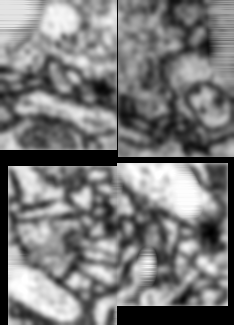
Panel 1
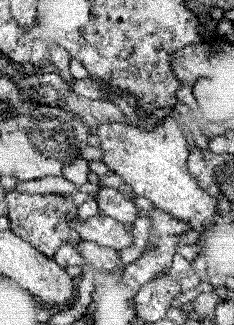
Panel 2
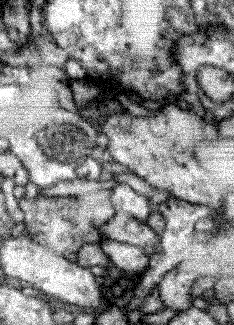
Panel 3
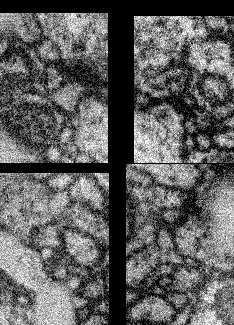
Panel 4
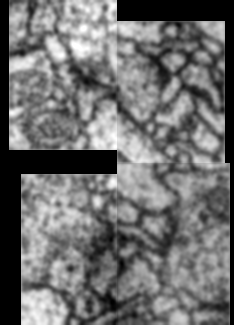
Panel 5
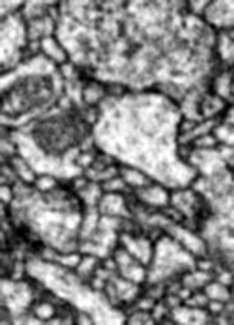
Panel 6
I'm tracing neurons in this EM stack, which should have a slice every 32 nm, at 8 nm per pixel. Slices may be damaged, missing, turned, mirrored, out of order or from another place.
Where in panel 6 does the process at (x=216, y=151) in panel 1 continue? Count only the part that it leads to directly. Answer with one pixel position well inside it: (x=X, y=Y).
(x=231, y=136)

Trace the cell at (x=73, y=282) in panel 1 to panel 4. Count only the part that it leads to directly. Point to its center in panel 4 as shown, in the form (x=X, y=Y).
(x=49, y=237)

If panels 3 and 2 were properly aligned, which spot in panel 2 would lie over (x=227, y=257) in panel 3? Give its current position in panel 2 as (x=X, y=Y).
(x=206, y=273)

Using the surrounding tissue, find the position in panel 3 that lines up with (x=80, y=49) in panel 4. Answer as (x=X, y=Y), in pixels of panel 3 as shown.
(x=104, y=61)

